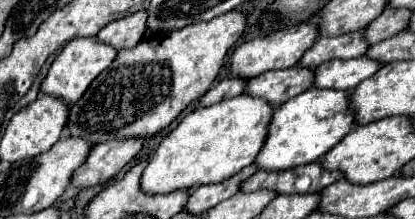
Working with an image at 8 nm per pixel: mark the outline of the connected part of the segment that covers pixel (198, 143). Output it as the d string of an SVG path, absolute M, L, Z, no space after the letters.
M235 96L209 108L195 108L151 154L141 176L141 190L147 194L169 194L203 184L219 184L235 176L249 166L261 150L271 114L273 108L267 102L249 96Z

